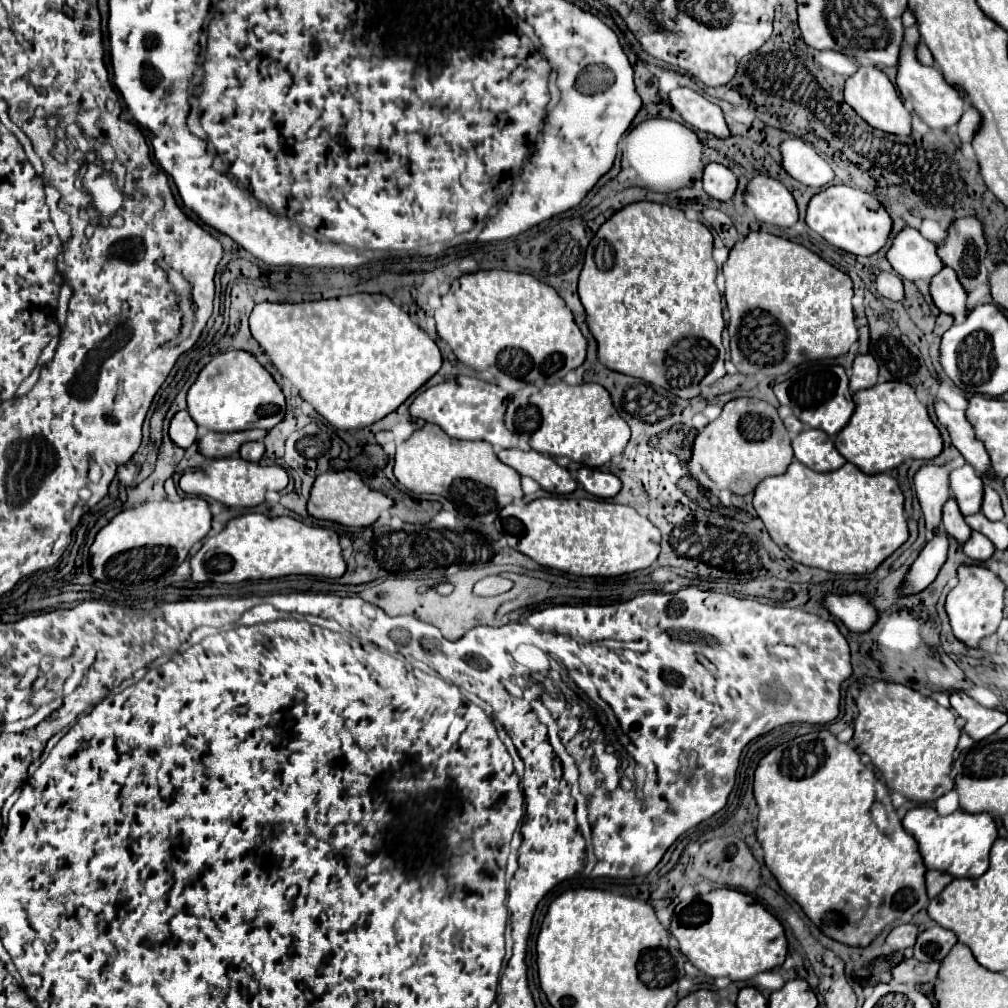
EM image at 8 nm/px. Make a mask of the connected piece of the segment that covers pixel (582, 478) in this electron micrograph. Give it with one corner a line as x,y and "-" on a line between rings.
579,468
577,472
577,482
595,498
613,498
621,490
621,482
615,474
601,472
595,468

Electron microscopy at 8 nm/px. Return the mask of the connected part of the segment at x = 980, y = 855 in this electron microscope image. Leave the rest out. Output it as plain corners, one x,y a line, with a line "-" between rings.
919,806
903,818
905,830
917,840
925,866
941,870
955,878
979,878
989,868
989,850
997,838
995,822
989,814
969,814
957,810
949,816
939,816
931,806

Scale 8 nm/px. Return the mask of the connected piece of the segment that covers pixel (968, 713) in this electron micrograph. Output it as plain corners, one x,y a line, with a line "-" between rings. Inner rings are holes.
959,690
951,692
951,706
965,720
963,730
973,740
983,740
983,738
991,736
995,730
999,730
1007,722
1005,712
983,708
971,696
967,696
965,692
959,692

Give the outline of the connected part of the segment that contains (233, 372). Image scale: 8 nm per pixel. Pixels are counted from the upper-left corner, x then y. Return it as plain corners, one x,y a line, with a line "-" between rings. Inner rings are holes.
231,350
225,354
217,354
207,366
203,366
197,380
187,392
187,412
191,414
197,426
205,426
207,430
213,430
213,432
239,432
239,430
247,430
247,426
271,430
285,418
285,410
287,410
287,404
279,384
245,350

